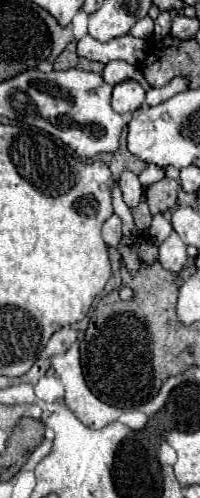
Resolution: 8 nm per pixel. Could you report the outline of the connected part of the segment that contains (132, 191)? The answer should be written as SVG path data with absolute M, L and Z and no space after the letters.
M123 172L121 180L119 180L119 188L123 192L123 200L129 208L137 208L141 202L141 182L137 180L137 176L133 172Z

